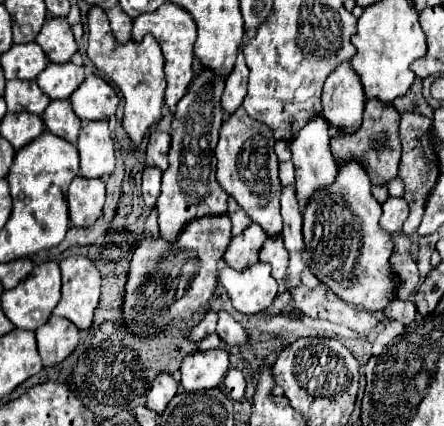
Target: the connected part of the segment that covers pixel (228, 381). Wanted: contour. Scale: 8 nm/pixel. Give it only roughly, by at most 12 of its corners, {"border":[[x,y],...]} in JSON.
{"border":[[230,369],[224,377],[224,391],[240,401],[246,379],[240,369]]}

